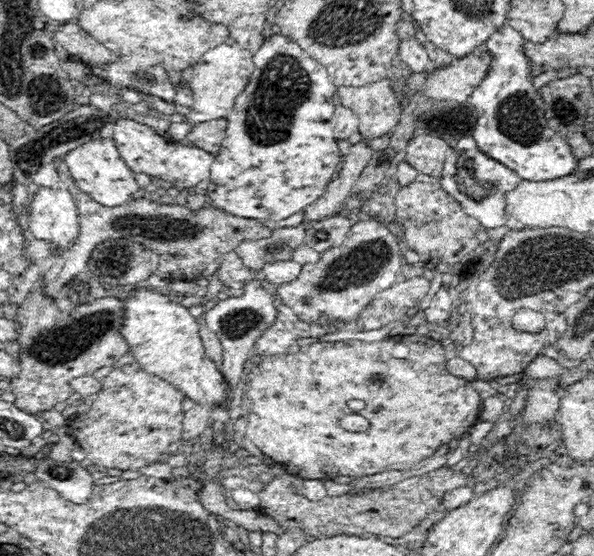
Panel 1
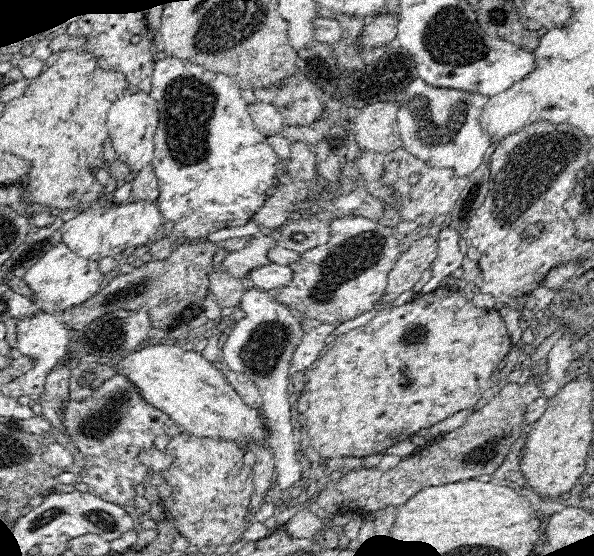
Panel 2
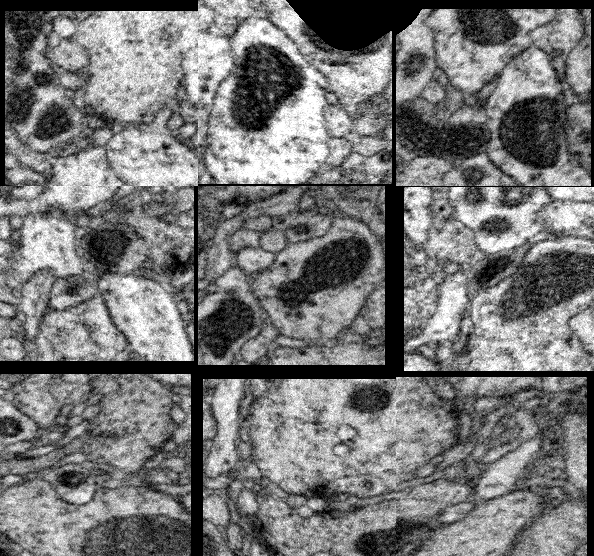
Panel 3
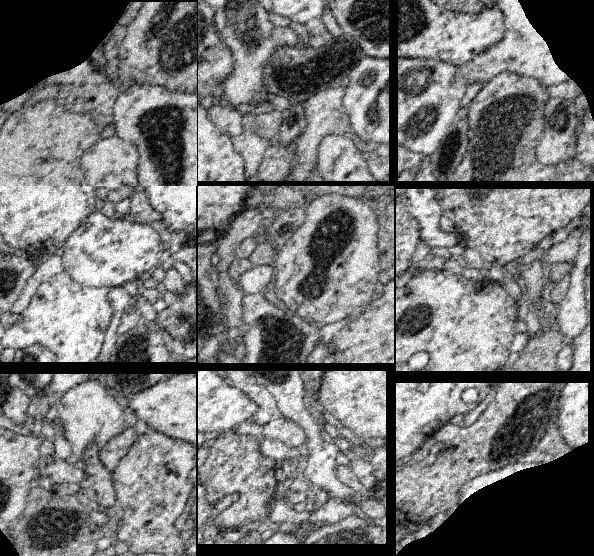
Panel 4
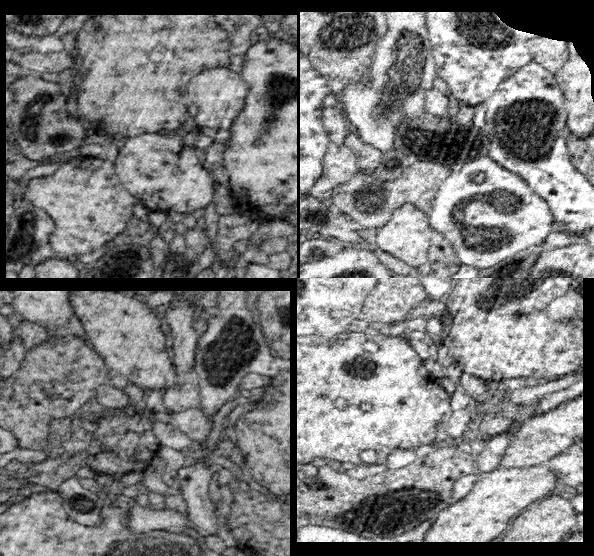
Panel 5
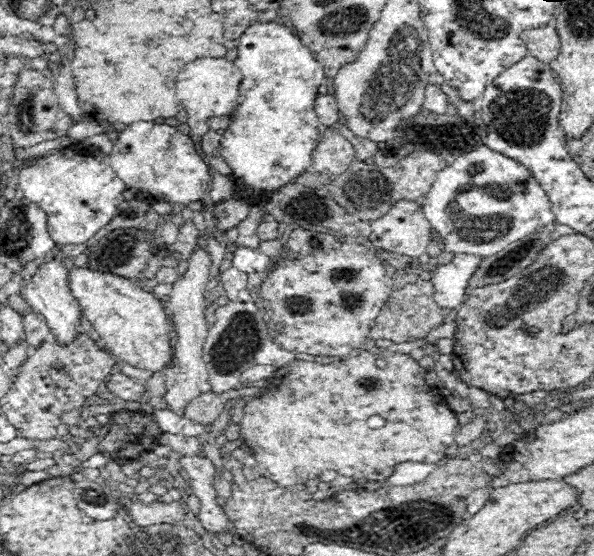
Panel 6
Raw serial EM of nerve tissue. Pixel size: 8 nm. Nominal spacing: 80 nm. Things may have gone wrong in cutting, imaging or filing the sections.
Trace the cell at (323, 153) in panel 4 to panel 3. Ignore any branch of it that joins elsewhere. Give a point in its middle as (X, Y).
(414, 210)

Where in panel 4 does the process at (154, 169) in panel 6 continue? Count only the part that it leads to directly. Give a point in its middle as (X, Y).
(102, 252)

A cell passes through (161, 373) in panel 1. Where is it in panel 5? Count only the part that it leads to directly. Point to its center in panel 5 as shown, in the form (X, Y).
(127, 335)

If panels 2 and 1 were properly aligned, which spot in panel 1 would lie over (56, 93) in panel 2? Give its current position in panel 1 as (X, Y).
(152, 14)

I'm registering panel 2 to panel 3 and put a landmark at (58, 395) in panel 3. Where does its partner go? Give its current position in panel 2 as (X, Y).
(125, 479)

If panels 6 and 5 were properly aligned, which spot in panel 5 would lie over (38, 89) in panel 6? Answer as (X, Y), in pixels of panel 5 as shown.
(43, 103)

